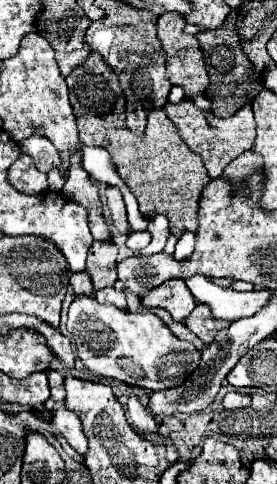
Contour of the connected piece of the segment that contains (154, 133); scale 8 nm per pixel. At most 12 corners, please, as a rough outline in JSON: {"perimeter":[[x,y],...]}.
{"perimeter":[[97,55],[67,77],[83,145],[111,153],[149,221],[197,233],[211,181],[163,109],[143,137]]}

